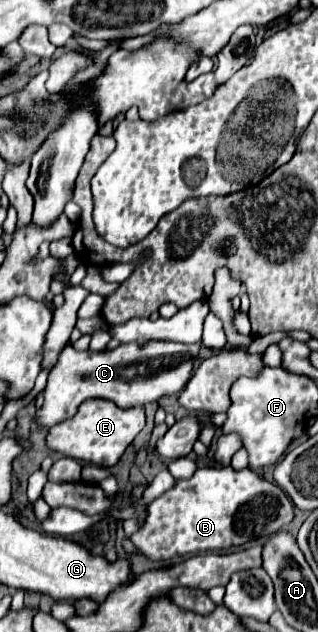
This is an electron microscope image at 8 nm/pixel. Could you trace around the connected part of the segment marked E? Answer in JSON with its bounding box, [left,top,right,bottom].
[46,399,146,467]

